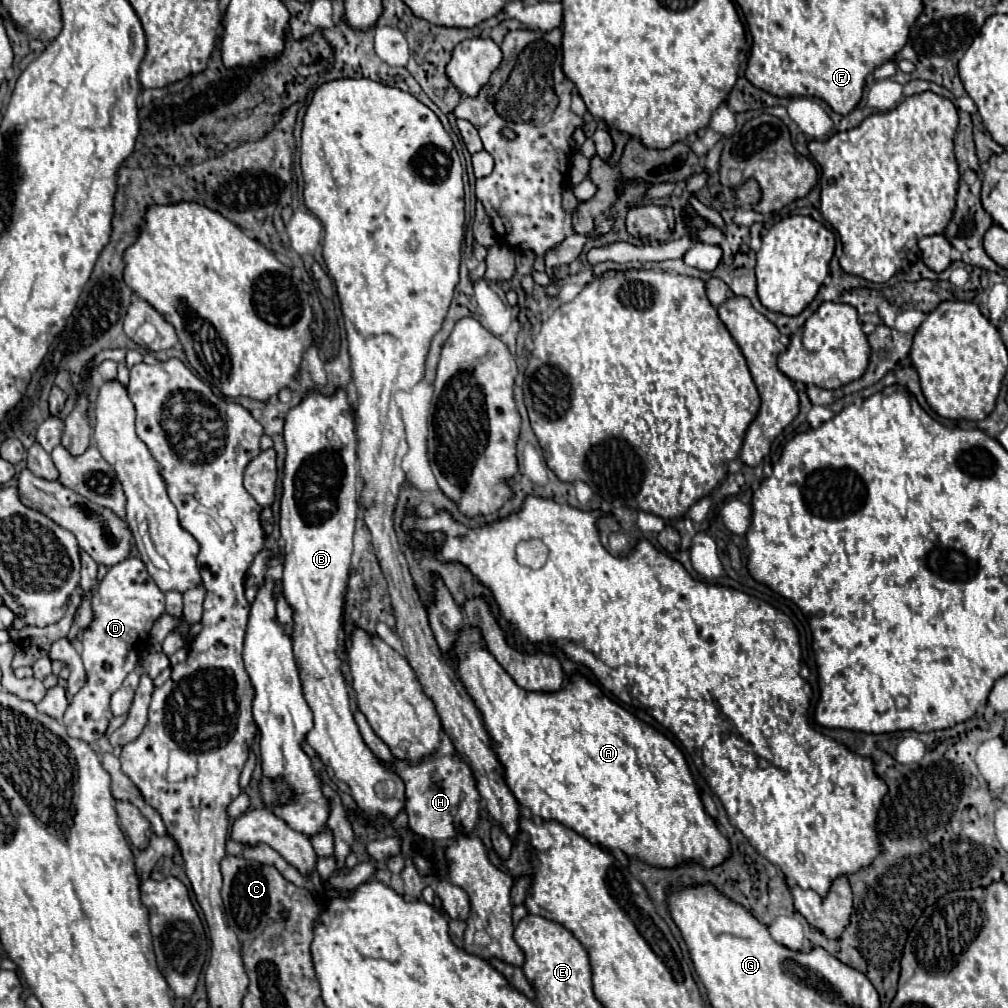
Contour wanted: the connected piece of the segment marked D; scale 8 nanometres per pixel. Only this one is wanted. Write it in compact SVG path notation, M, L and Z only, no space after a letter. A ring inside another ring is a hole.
M130 557L108 569L94 593L92 609L96 615L90 631L82 635L80 653L88 681L72 697L72 703L64 713L64 725L68 727L70 737L78 737L86 743L104 737L112 719L110 697L122 685L126 675L138 667L138 657L150 645L150 629L164 613L164 593L148 575L142 559Z

